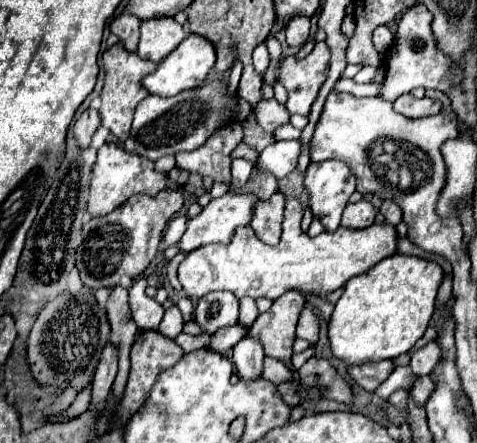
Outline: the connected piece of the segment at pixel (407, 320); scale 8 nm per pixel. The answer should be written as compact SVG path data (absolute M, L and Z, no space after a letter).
M399 252L379 260L377 266L373 266L369 272L349 278L343 296L335 304L329 322L329 340L331 340L333 354L351 366L351 364L377 362L385 358L391 360L409 352L415 346L415 342L425 334L425 328L435 312L435 296L441 282L443 282L443 268L437 262L399 254Z

